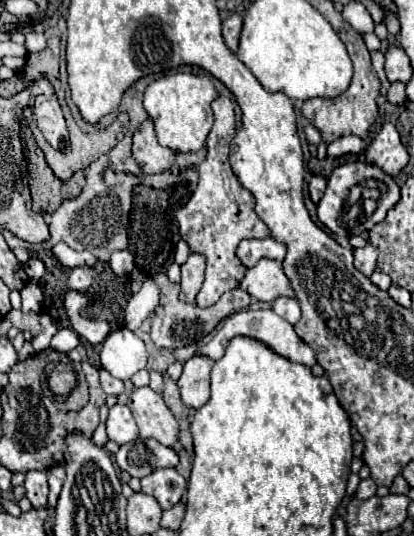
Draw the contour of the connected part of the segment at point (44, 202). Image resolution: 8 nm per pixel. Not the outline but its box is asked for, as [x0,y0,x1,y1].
[21,125,85,213]

